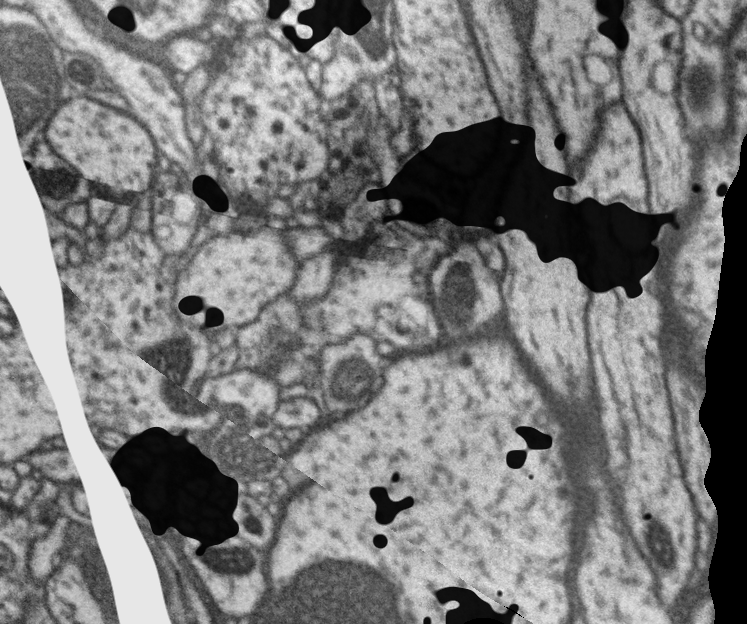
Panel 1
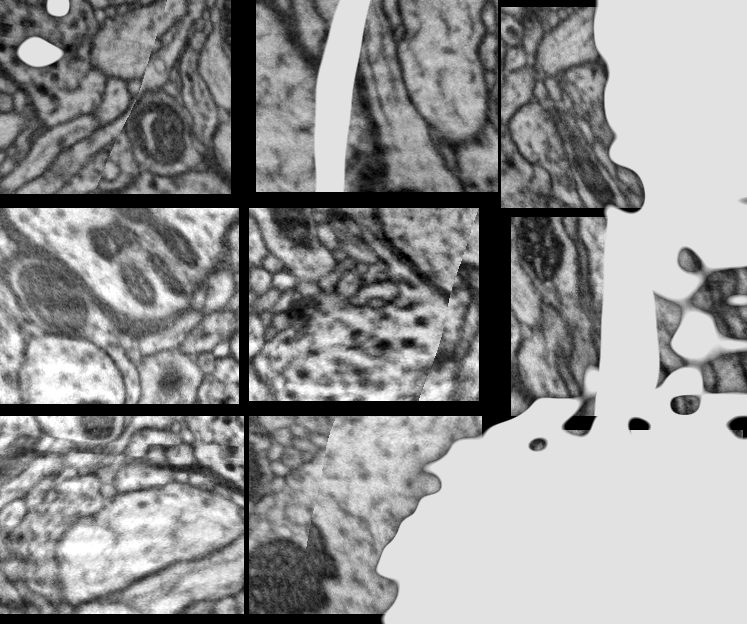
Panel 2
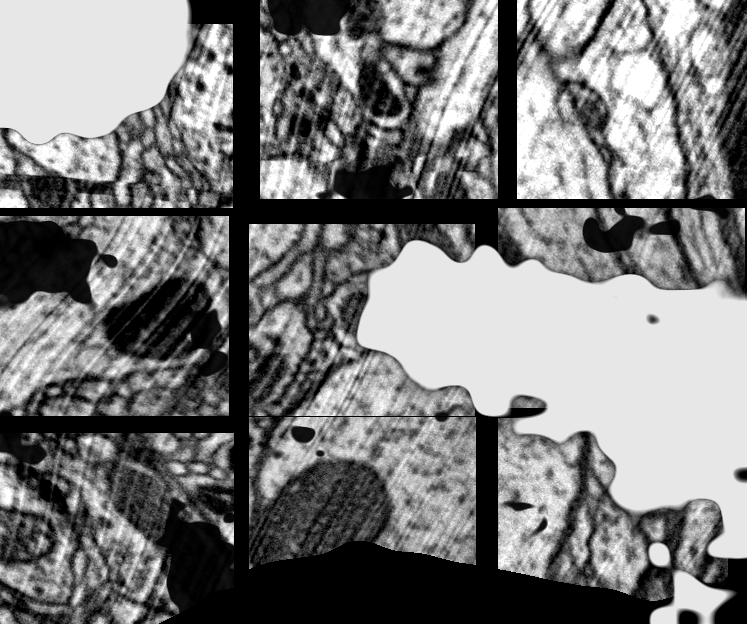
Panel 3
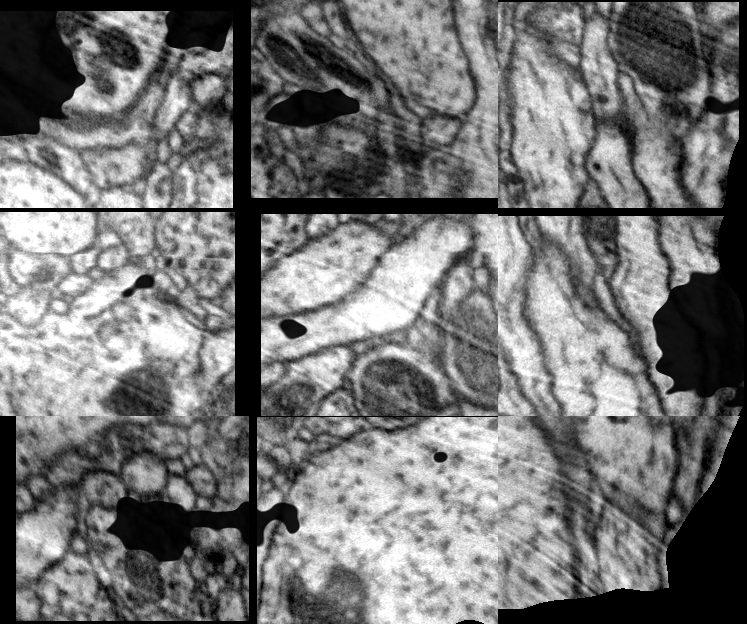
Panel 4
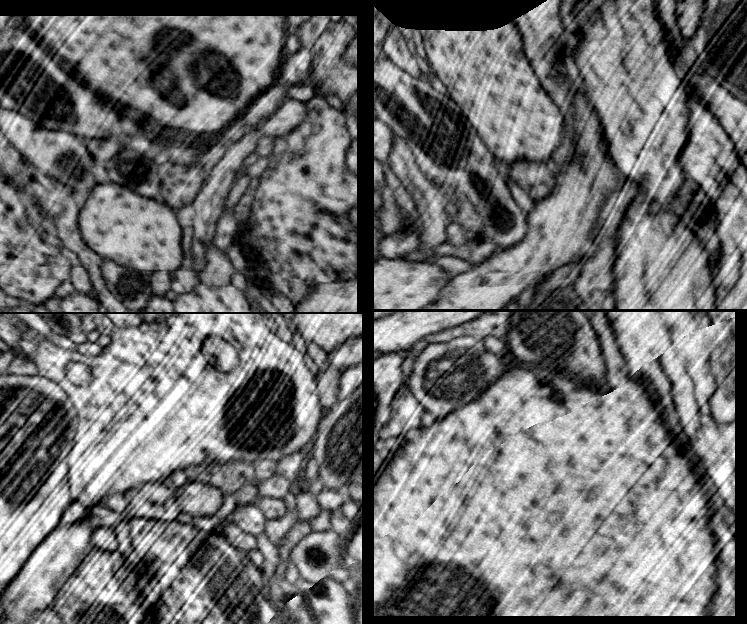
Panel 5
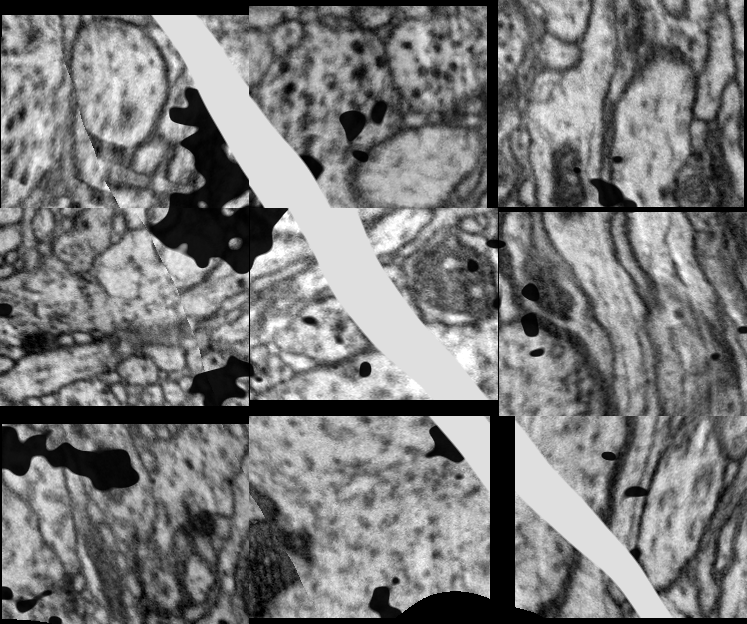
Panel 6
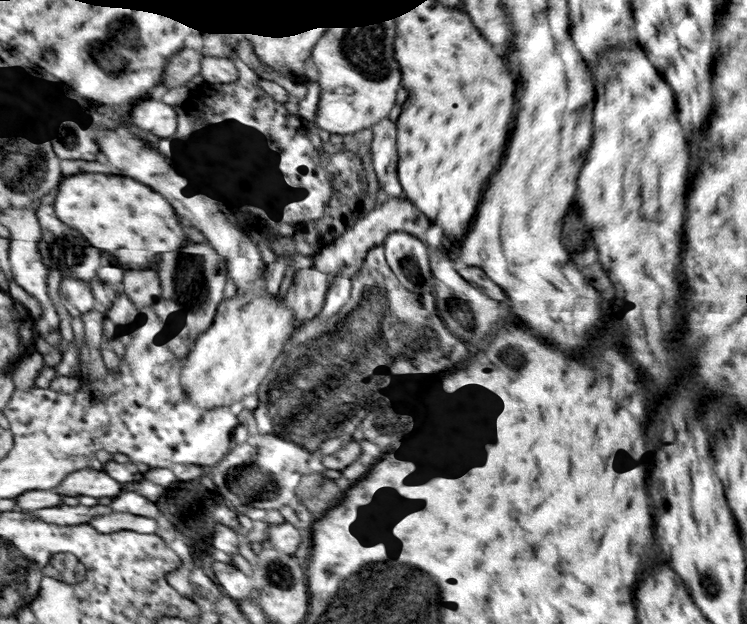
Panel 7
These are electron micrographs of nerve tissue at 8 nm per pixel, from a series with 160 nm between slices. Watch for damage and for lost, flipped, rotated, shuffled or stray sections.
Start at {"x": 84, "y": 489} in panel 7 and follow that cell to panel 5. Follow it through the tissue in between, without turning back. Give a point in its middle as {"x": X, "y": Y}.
{"x": 201, "y": 500}

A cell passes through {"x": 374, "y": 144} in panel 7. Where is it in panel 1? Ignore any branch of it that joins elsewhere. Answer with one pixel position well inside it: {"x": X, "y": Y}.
{"x": 388, "y": 100}

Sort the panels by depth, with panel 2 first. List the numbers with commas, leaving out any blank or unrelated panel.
2, 6, 4, 5, 3, 1, 7

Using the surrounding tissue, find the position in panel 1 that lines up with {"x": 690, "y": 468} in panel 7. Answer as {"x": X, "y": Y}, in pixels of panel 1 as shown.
{"x": 653, "y": 473}

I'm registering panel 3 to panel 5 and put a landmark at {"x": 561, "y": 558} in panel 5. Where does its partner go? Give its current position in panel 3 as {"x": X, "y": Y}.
{"x": 430, "y": 472}

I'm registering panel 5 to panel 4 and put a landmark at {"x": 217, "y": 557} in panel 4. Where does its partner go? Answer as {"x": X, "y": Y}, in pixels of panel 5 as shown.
{"x": 275, "y": 568}

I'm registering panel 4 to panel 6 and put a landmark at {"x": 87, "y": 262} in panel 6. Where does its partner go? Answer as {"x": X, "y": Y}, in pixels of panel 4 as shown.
{"x": 35, "y": 331}

